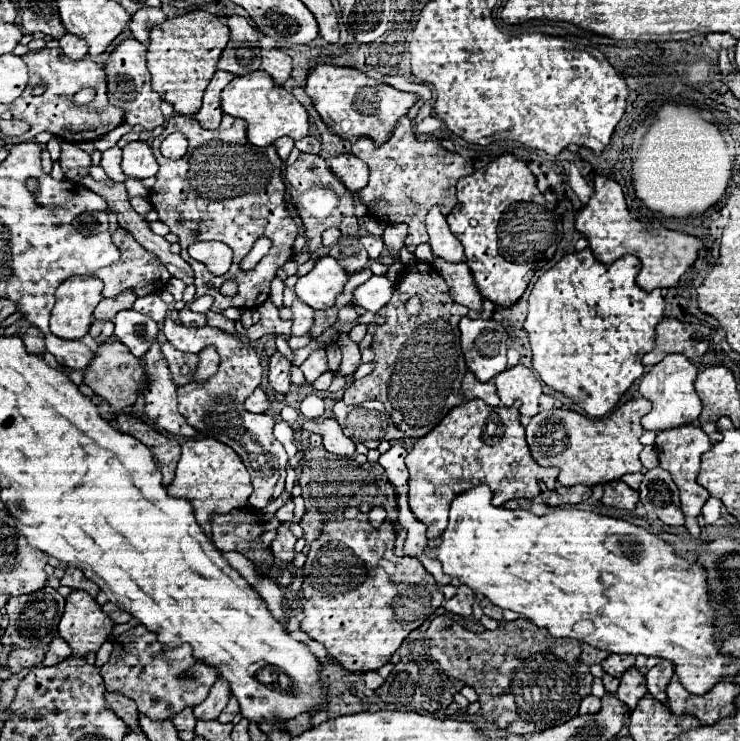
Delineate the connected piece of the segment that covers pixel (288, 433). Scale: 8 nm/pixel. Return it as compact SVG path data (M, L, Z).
M277 421L277 425L275 425L275 437L287 447L287 449L293 449L293 445L291 445L291 437L293 437L293 427L289 425L289 423L285 423L285 421Z

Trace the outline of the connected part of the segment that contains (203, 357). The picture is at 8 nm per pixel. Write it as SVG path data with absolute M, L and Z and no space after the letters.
M207 347L199 353L199 367L195 373L195 381L205 381L211 375L217 373L217 365L219 365L219 355L213 347Z

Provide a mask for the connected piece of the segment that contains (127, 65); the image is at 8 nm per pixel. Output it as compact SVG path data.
M125 39L107 59L105 63L105 73L107 73L107 95L109 103L115 107L121 107L127 117L125 121L129 125L143 125L145 129L155 129L165 123L165 117L159 109L161 97L151 89L151 75L147 69L147 45L135 41L135 39Z

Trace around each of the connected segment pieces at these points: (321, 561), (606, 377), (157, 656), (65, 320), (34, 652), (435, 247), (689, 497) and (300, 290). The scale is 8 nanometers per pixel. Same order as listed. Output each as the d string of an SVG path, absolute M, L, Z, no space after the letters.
M357 513L355 519L345 519L341 515L327 519L321 535L311 543L307 563L303 567L301 593L305 597L305 619L301 621L301 631L323 643L329 655L349 673L377 671L389 663L405 637L423 625L443 603L443 595L439 595L433 575L429 575L417 559L397 557L393 553L393 545L395 525L383 521L381 527L373 527L367 513Z
M583 249L581 253L565 255L531 289L529 313L523 327L529 333L533 371L547 387L567 395L589 417L603 417L617 405L631 383L645 373L641 359L655 347L655 325L663 319L665 301L659 289L647 293L637 287L635 277L639 269L641 261L635 255L625 255L611 265L603 265L589 249Z
M137 625L135 629L129 631L129 639L127 639L127 633L119 635L115 639L115 647L113 647L113 653L111 653L111 659L107 665L101 667L101 675L105 679L105 685L107 685L107 691L115 691L115 693L121 693L129 699L133 699L137 703L137 709L139 713L147 715L149 719L153 721L165 721L165 719L171 719L175 717L177 713L181 713L185 707L195 707L199 705L201 701L207 699L209 695L209 689L213 687L213 683L217 681L217 671L205 663L199 663L193 653L191 653L191 645L181 645L177 649L169 649L165 645L161 645L155 637L155 633L149 633L143 625Z
M75 275L75 277L69 277L67 281L63 281L55 293L57 303L55 303L53 313L51 313L51 333L61 337L61 339L85 337L89 333L89 327L91 327L93 309L103 299L101 291L103 291L101 279L95 275Z
M41 647L11 649L11 653L9 653L9 671L19 673L21 669L37 667L37 665L43 663L43 657L45 657L45 651Z
M433 207L427 213L425 227L429 233L429 245L431 245L431 251L435 257L441 257L449 263L461 263L463 261L463 245L449 231L447 217L441 215L439 207Z
M681 425L675 429L667 429L667 431L659 431L657 433L657 441L655 441L655 451L659 457L659 467L669 471L675 485L679 487L681 493L681 509L685 513L685 527L693 537L699 537L701 529L697 525L697 515L701 513L701 507L705 505L705 501L709 499L709 491L703 489L697 483L697 473L699 473L699 459L705 451L711 449L711 441L707 437L707 433L697 427L697 425Z
M321 257L311 273L299 277L295 283L297 297L313 309L329 309L335 305L335 299L343 293L347 283L347 273L333 261L333 257Z

